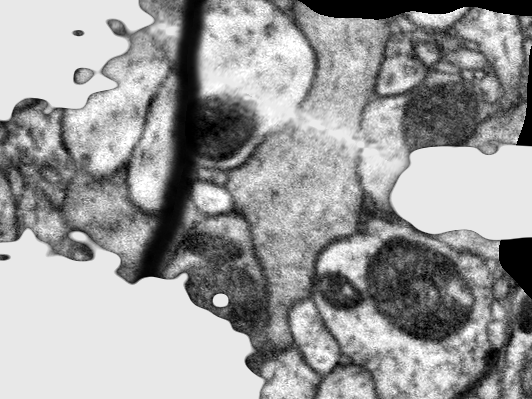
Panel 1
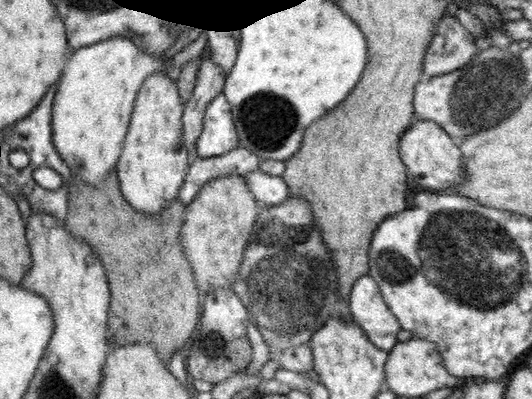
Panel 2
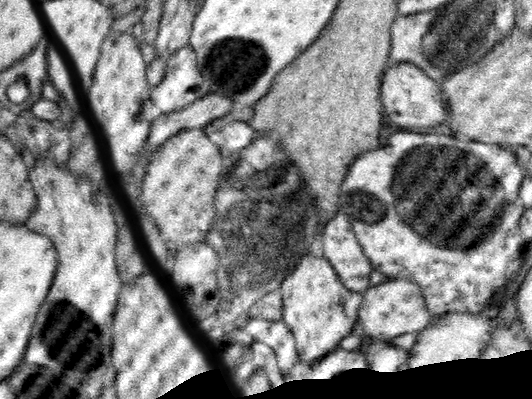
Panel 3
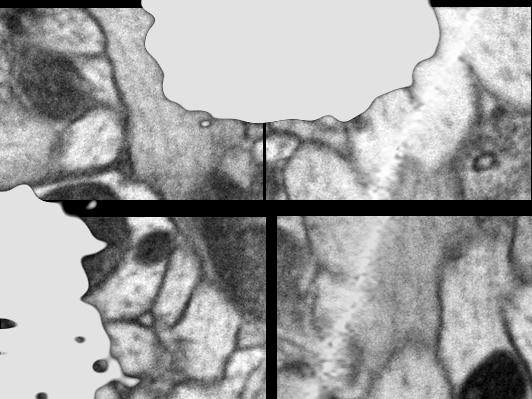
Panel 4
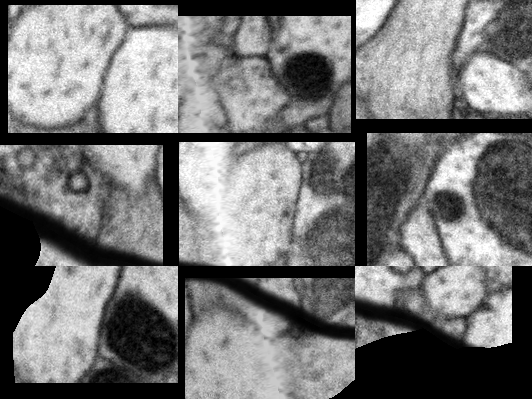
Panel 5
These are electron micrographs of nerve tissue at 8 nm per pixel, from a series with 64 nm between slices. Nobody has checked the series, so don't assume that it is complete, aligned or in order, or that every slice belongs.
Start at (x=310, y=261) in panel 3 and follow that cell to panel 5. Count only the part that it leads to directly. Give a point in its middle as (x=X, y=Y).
(x=368, y=287)

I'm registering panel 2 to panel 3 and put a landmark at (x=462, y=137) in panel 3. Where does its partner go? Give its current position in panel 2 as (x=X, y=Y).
(x=484, y=201)

